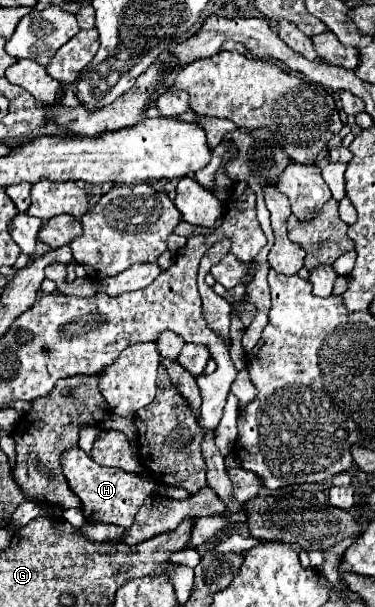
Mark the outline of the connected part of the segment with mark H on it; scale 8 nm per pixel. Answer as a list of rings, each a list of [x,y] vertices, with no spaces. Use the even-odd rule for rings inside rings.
[[[71,448],[63,452],[61,456],[61,466],[63,474],[71,486],[71,490],[81,498],[83,502],[83,514],[87,522],[109,522],[109,524],[119,524],[129,528],[135,520],[137,510],[145,502],[145,498],[153,492],[155,482],[139,476],[125,472],[121,468],[103,468],[93,462],[91,456],[87,456],[81,448]]]

